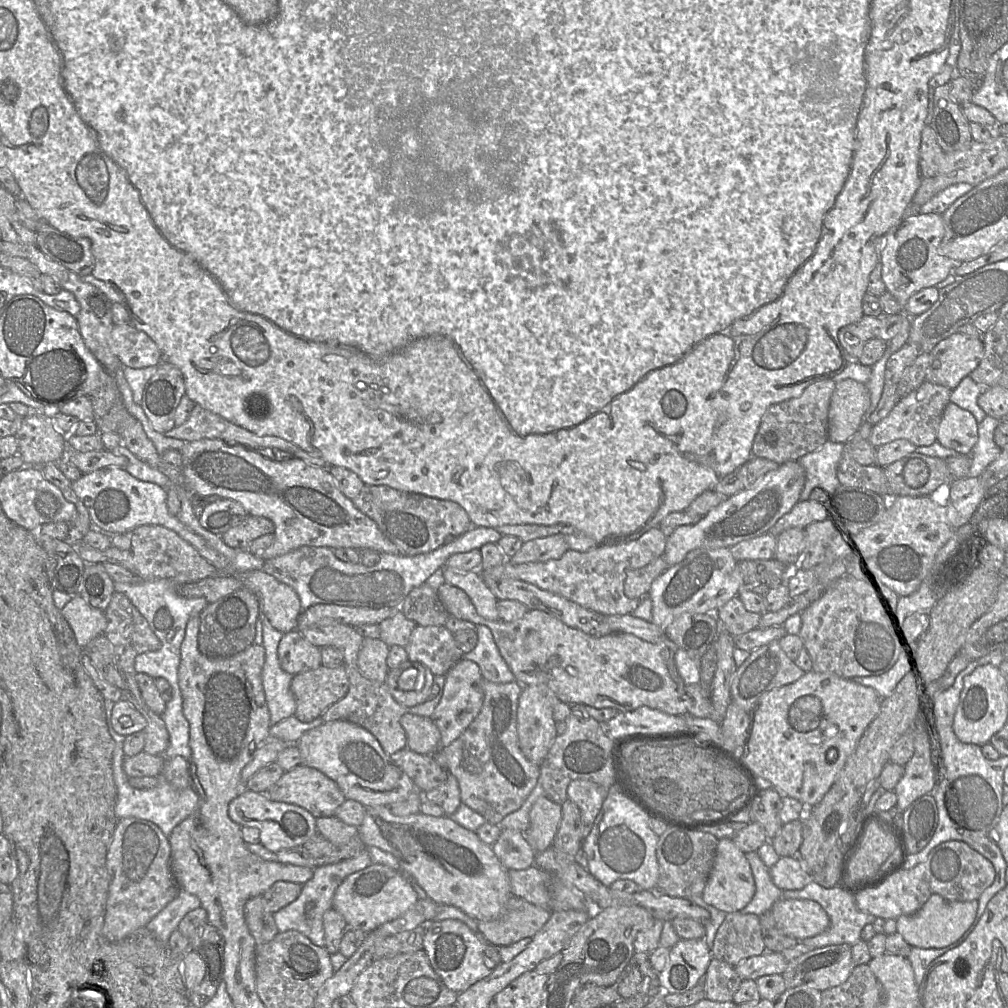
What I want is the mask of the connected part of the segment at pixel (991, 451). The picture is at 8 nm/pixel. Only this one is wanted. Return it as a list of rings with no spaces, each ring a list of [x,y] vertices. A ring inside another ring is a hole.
[[[988,415],[978,423],[978,441],[971,452],[966,455],[971,460],[970,477],[979,477],[1002,452],[994,441],[994,431],[999,423],[1000,420]]]

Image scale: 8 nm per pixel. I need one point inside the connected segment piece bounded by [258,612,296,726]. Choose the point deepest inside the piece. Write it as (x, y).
(276, 682)

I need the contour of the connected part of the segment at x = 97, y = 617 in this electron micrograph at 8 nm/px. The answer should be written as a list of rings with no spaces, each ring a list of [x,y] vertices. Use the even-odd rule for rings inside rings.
[[[74,595],[61,613],[72,628],[78,645],[84,650],[92,639],[104,634],[107,627],[105,612],[92,607],[80,595]]]

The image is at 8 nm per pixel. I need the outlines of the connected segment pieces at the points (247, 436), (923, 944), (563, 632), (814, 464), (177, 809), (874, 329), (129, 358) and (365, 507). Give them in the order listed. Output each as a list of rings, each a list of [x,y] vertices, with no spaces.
[[[195,404],[188,419],[180,426],[175,426],[173,429],[164,433],[167,437],[172,437],[176,439],[181,439],[185,442],[191,442],[201,439],[219,439],[228,444],[239,444],[251,449],[257,449],[261,447],[274,447],[291,453],[294,457],[300,458],[307,463],[328,468],[328,463],[321,457],[317,457],[308,453],[307,451],[302,451],[301,448],[292,442],[289,442],[281,437],[268,436],[268,435],[256,435],[232,422],[226,420],[225,418],[204,409],[198,404]]]
[[[932,894],[917,912],[902,915],[896,919],[896,929],[911,946],[922,949],[941,949],[959,940],[973,923],[978,901],[948,901],[938,894]]]
[[[443,583],[437,589],[438,597],[450,616],[488,627],[498,650],[521,685],[546,684],[562,702],[570,705],[589,705],[595,708],[614,708],[618,712],[633,711],[647,706],[670,715],[685,715],[687,707],[683,701],[685,683],[680,677],[675,653],[679,647],[666,635],[651,643],[629,633],[612,632],[595,637],[582,630],[567,626],[562,621],[542,610],[528,610],[514,621],[501,619],[492,621],[480,616],[469,596],[460,588]]]
[[[827,440],[820,448],[797,460],[805,471],[805,484],[799,501],[809,500],[815,488],[821,488],[829,495],[833,495],[840,488],[837,468],[843,449],[844,443]]]
[[[112,720],[111,726],[108,728],[111,737],[115,741],[113,752],[113,775],[117,790],[117,801],[115,805],[115,815],[117,819],[135,817],[148,820],[156,824],[164,835],[169,837],[173,829],[195,811],[199,801],[197,792],[191,786],[184,789],[174,788],[165,780],[162,773],[157,776],[158,785],[153,788],[138,789],[132,787],[128,782],[129,777],[123,769],[123,762],[125,759],[123,745],[125,737],[114,730]]]
[[[864,314],[859,322],[840,328],[838,339],[848,358],[858,361],[866,342],[876,337],[881,327],[882,317],[872,317]]]
[[[132,324],[113,325],[109,346],[125,367],[141,369],[159,365],[162,353],[156,343]]]
[[[364,484],[352,501],[361,512],[376,522],[382,533],[396,545],[399,554],[405,556],[434,551],[445,543],[447,536],[458,537],[472,526],[466,511],[454,501],[404,492],[387,485]]]

